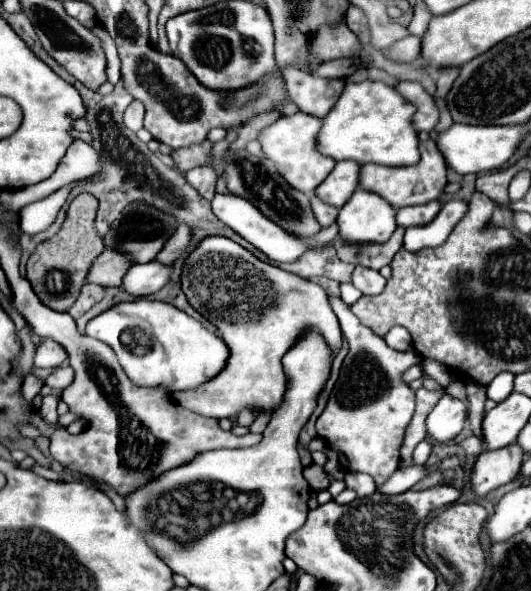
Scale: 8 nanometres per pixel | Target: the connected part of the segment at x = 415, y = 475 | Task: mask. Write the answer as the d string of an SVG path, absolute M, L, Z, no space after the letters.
M414 465L414 467L408 467L408 469L402 469L402 471L396 471L392 473L392 477L384 483L384 485L378 485L376 487L376 493L384 493L384 495L398 495L398 493L404 493L408 491L414 483L418 483L422 477L426 477L430 471L434 471L438 465Z

